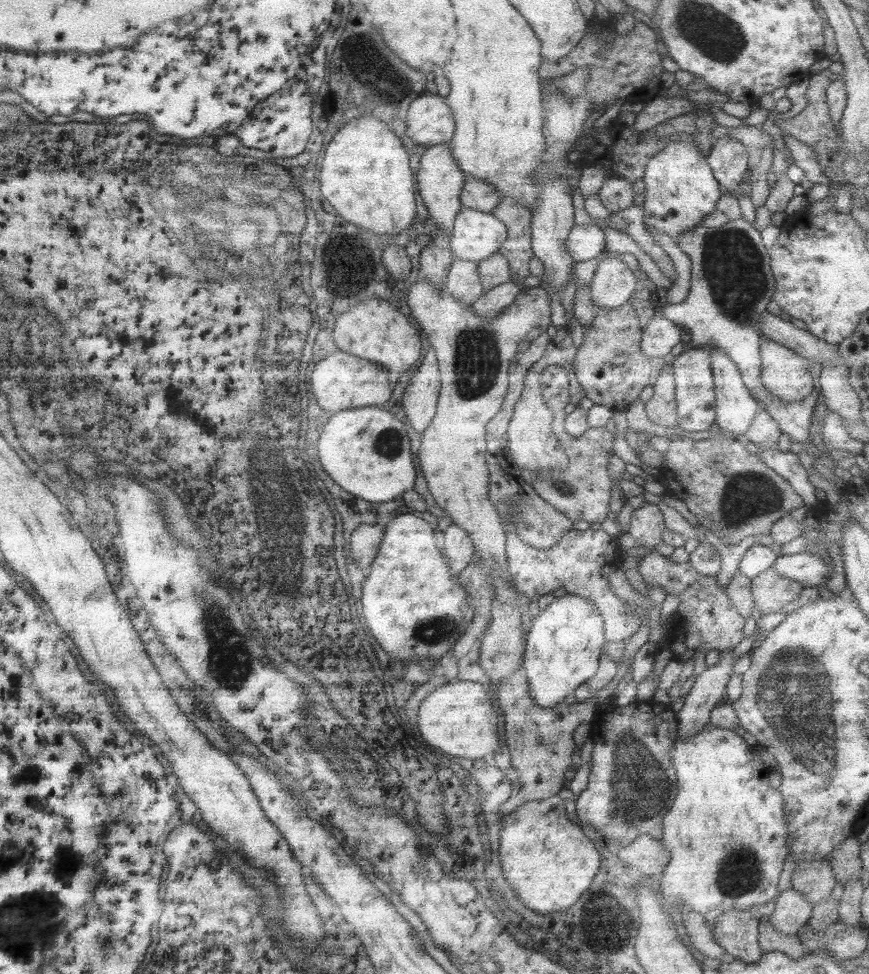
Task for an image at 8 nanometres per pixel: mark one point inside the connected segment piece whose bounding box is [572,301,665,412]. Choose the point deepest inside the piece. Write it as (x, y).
(611, 332)

